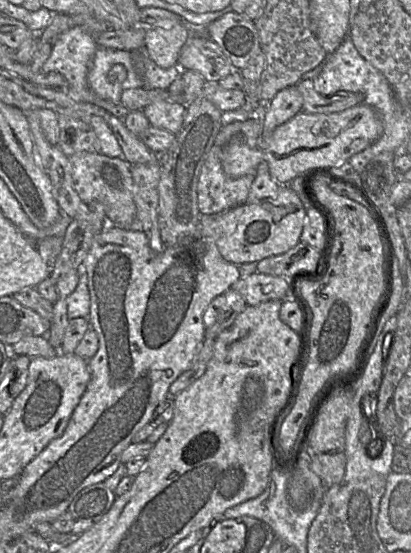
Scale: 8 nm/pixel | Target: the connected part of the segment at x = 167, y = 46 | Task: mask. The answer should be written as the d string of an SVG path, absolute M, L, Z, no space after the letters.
M179 23L170 29L153 27L145 36L143 51L161 68L177 65L180 51L191 36L191 27Z

